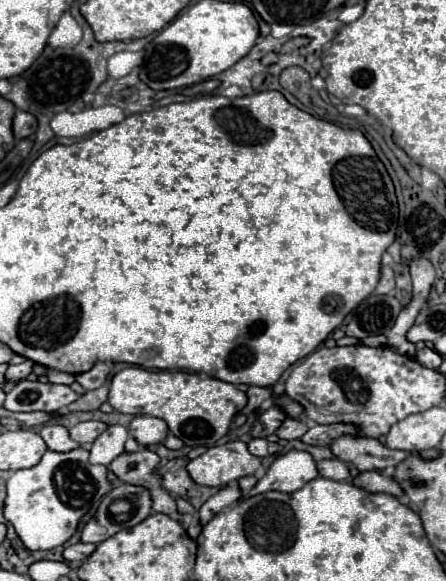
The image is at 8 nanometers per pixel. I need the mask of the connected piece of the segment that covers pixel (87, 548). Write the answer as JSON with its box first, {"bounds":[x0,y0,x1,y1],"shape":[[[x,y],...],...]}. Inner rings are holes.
{"bounds":[63,542,97,564],"shape":[[[79,542],[79,544],[73,544],[73,546],[69,546],[69,548],[65,548],[65,552],[63,552],[63,558],[67,560],[67,562],[71,562],[71,564],[83,564],[93,552],[95,552],[95,548],[97,548],[97,544],[85,544],[85,542]]]}

